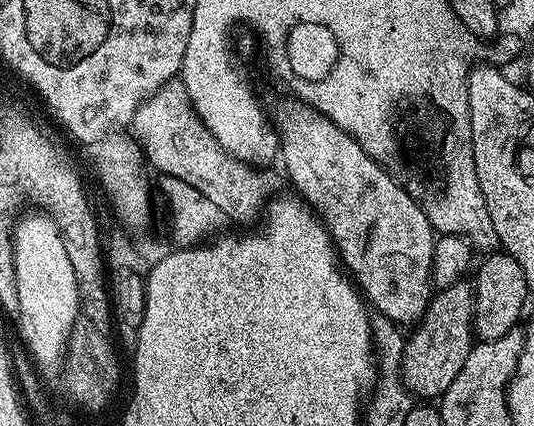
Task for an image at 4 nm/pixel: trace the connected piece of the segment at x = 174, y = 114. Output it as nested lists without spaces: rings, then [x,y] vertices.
[[[178,77],[172,79],[155,92],[147,102],[141,103],[133,118],[132,128],[139,129],[137,139],[142,149],[142,154],[158,170],[161,175],[169,175],[181,179],[181,181],[192,185],[194,189],[208,198],[210,202],[216,204],[220,210],[229,218],[230,222],[241,223],[243,225],[253,222],[262,216],[268,201],[273,196],[280,194],[285,186],[284,176],[278,171],[271,171],[269,167],[258,167],[249,163],[241,162],[233,155],[229,155],[219,141],[215,140],[202,119],[195,113],[194,106],[191,105],[190,97],[187,96],[186,85]]]

